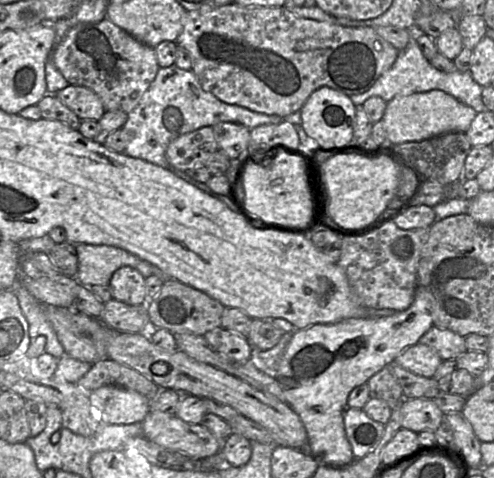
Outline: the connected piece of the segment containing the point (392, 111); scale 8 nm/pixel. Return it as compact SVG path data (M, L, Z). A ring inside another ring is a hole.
M441 90L413 93L394 97L387 102L382 118L387 140L396 145L404 142L422 141L449 132L465 133L477 112Z

